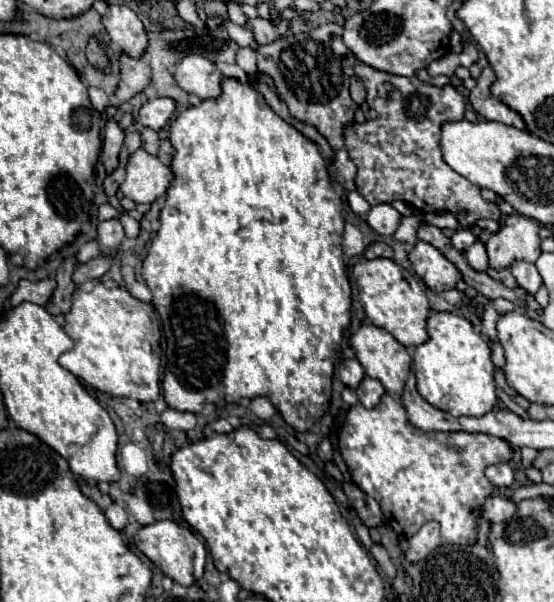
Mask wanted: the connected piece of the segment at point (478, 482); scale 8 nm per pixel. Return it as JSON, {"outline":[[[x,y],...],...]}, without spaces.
{"outline":[[[385,393],[373,409],[365,409],[361,403],[353,405],[337,445],[351,479],[379,503],[385,521],[397,535],[411,537],[427,521],[439,521],[443,541],[455,545],[477,543],[477,519],[485,499],[493,493],[493,485],[483,475],[485,467],[507,463],[513,457],[509,443],[493,435],[423,433],[407,423],[401,401],[391,393]]]}

